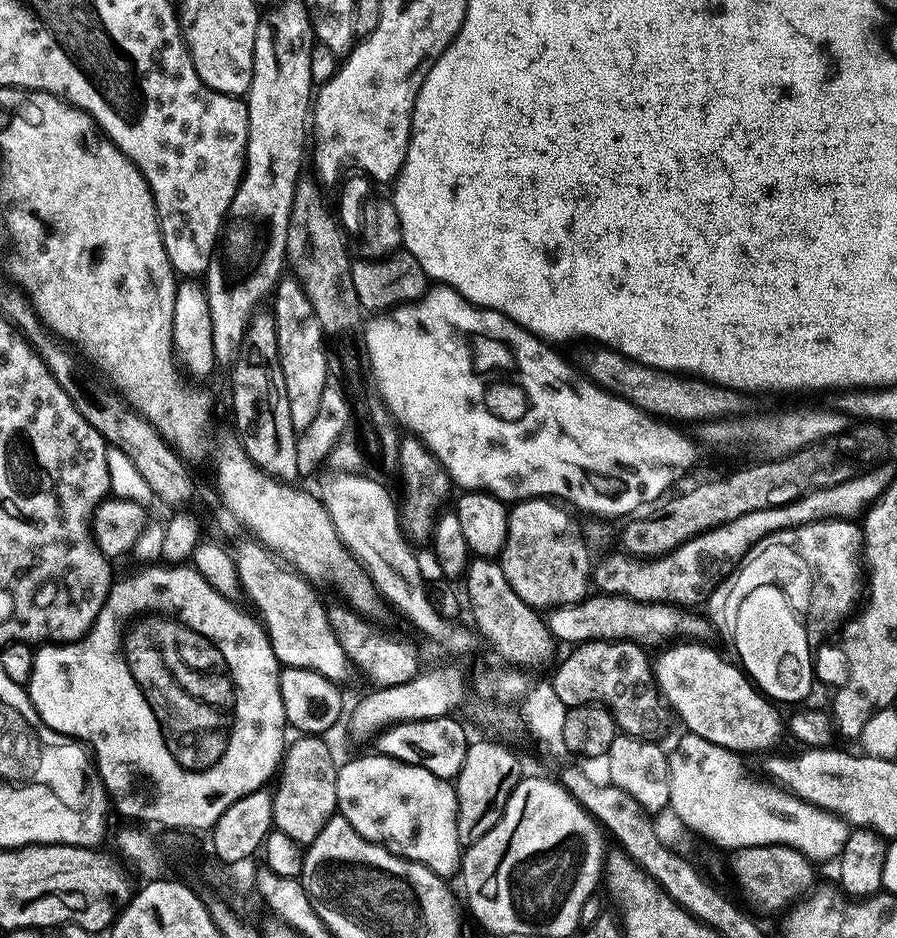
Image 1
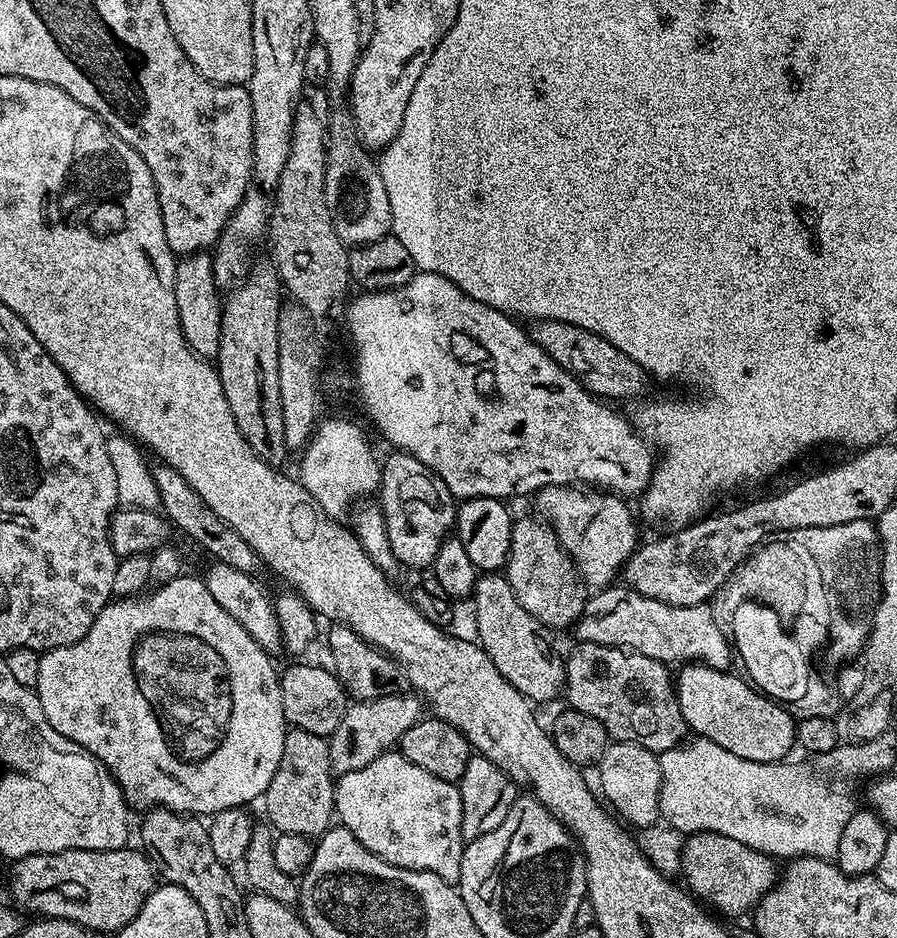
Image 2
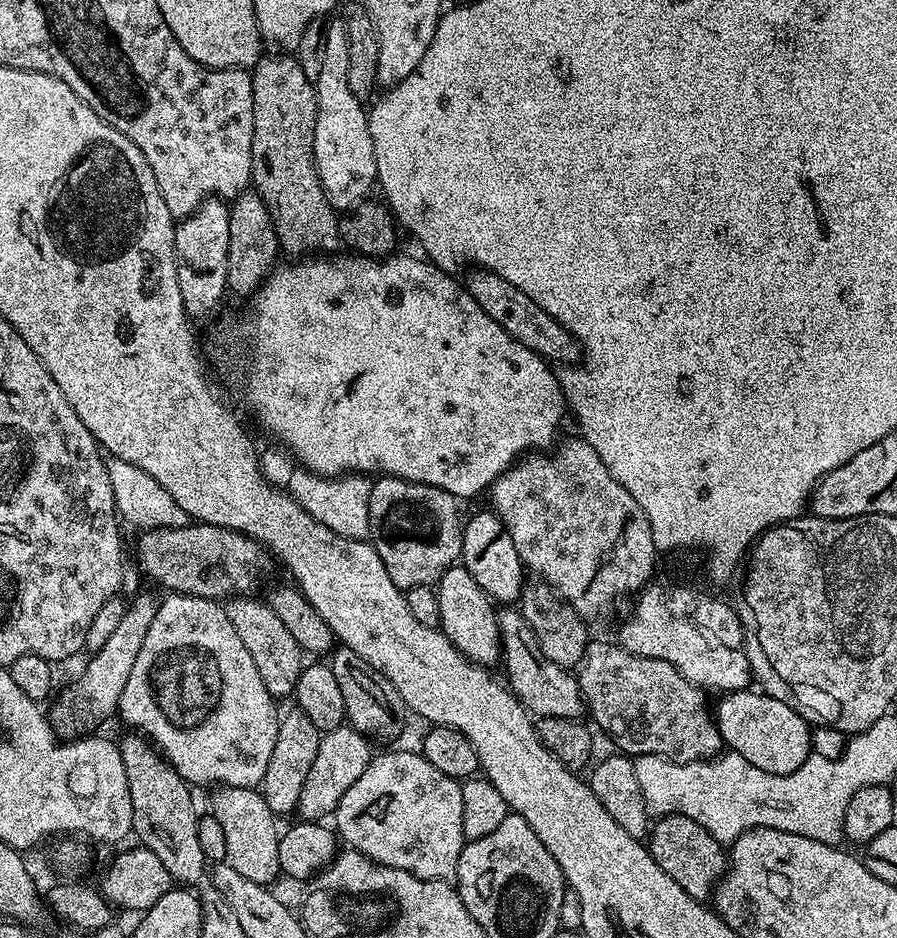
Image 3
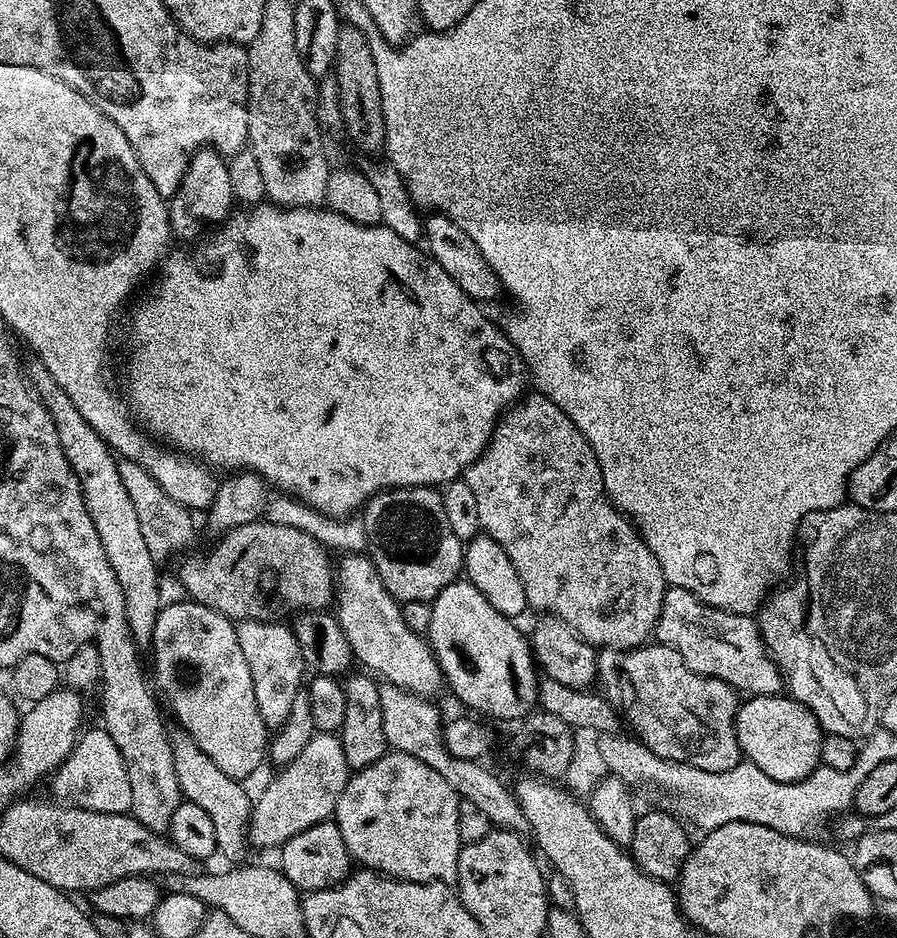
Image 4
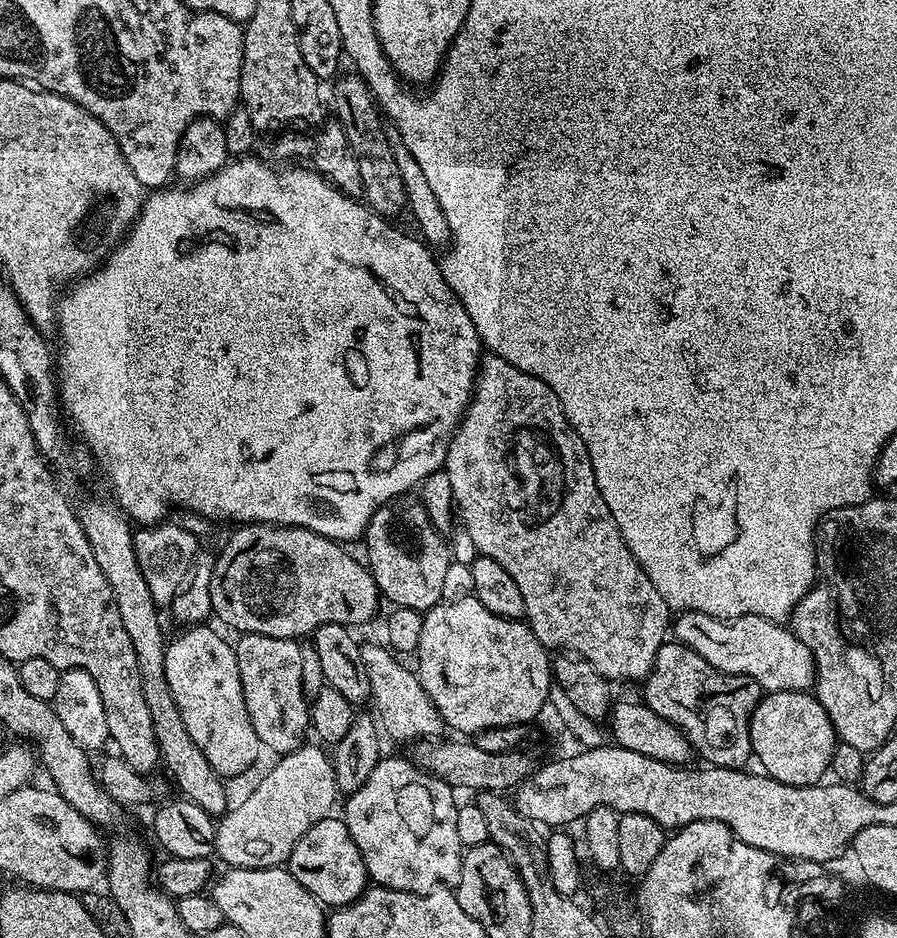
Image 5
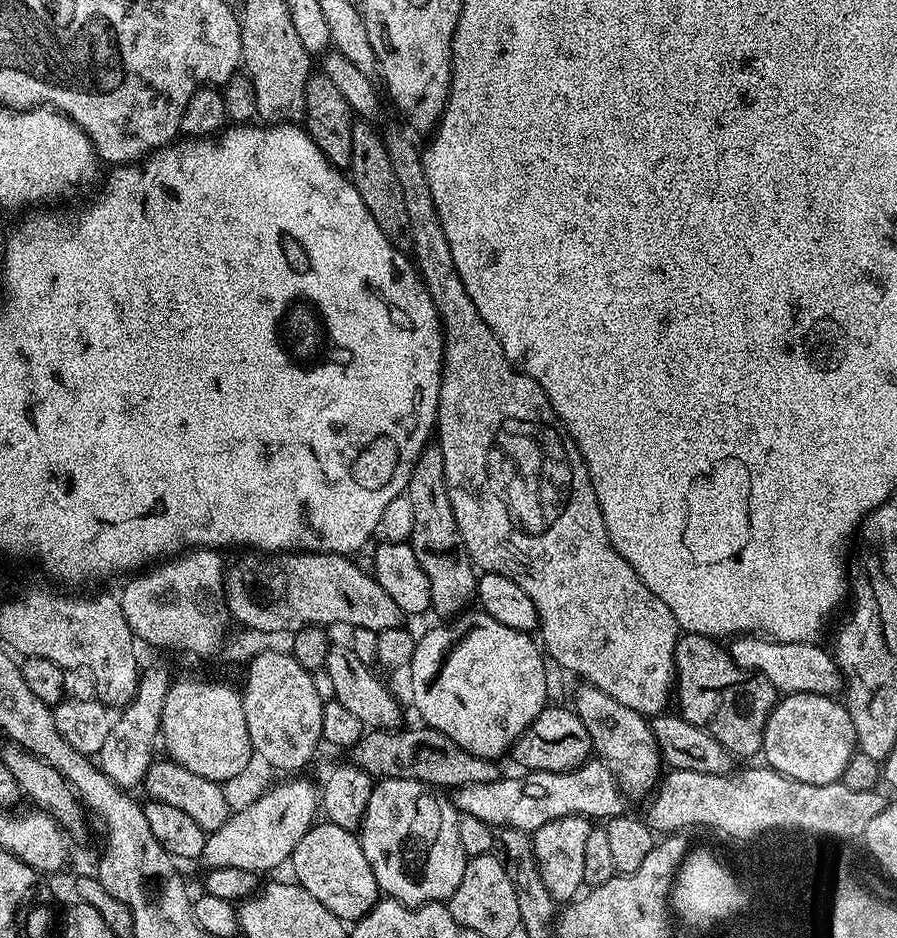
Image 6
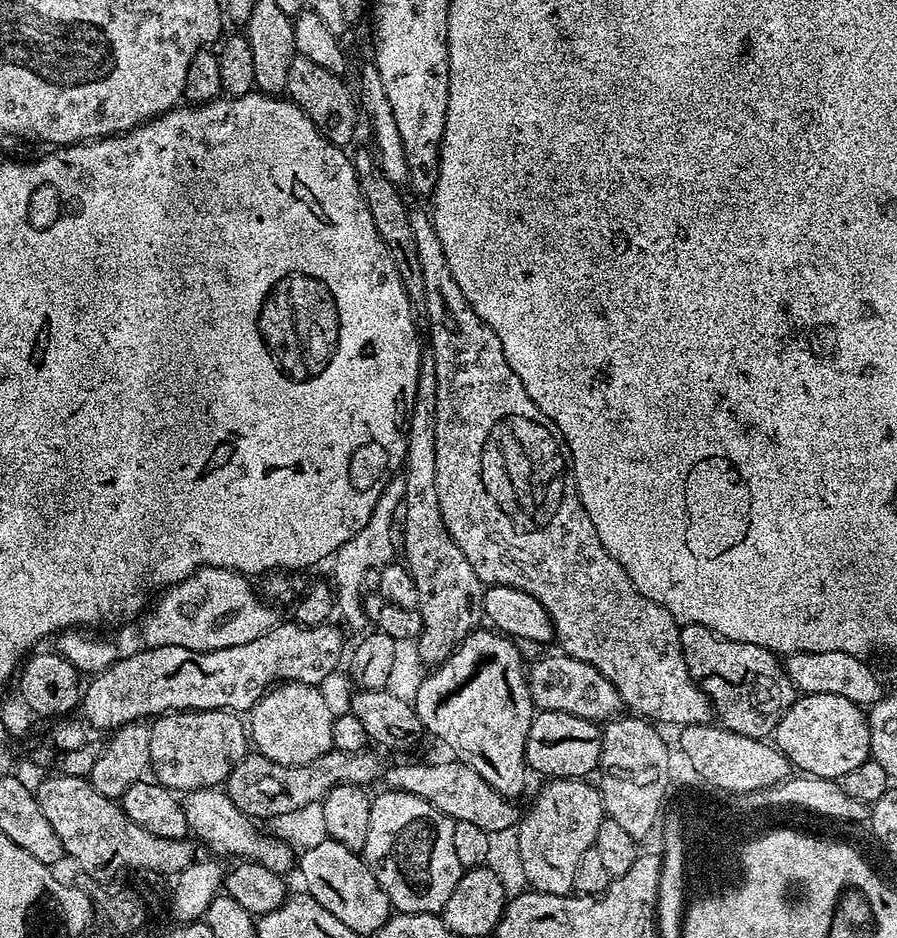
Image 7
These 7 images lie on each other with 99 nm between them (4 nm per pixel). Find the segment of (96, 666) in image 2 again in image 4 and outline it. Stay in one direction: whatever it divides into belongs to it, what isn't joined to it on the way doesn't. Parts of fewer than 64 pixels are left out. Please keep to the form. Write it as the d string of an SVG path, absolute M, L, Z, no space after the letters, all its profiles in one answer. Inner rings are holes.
M165 603L160 609L150 645L150 651L153 652L152 664L156 667L154 684L158 692L160 687L159 695L164 695L172 703L175 723L187 730L190 738L198 742L206 755L214 758L218 770L222 770L230 778L243 781L251 771L265 763L266 753L269 751L270 729L262 722L262 714L258 714L258 706L254 702L254 681L250 679L250 666L246 666L242 646L238 646L236 624L205 604L187 603Z

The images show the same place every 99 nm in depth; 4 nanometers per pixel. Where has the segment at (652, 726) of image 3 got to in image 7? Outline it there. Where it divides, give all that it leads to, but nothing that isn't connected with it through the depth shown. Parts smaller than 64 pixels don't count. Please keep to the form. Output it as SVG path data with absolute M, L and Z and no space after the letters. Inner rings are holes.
M685 624L680 629L680 645L682 654L686 658L686 666L692 675L692 681L698 684L709 700L719 723L732 732L749 736L755 740L764 740L771 737L776 731L776 724L784 715L784 711L798 699L798 690L788 677L785 665L778 661L777 653L769 648L754 646L750 642L725 640L715 632L697 624Z

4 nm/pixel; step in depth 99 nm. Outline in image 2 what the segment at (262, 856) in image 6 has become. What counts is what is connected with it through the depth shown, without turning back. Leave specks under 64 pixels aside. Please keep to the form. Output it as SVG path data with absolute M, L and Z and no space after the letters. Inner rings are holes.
M396 695L379 696L376 700L361 700L349 707L348 713L342 718L340 725L332 731L328 740L329 760L332 763L333 773L343 774L362 770L362 766L374 762L374 758L395 749L399 745L402 734L421 719L422 701L419 696Z

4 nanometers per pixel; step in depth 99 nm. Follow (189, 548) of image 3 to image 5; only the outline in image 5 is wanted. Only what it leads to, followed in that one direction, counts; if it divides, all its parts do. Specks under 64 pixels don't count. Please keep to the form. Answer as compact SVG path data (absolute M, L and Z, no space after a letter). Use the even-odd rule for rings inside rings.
M245 524L235 529L236 533L224 544L224 549L219 550L216 557L216 565L213 570L213 577L210 580L210 602L215 619L218 618L224 624L229 624L236 631L236 634L262 634L270 638L286 638L287 640L299 641L300 636L311 637L312 633L320 629L323 624L364 624L376 616L376 611L382 605L380 588L374 582L371 572L354 562L347 553L343 543L326 538L317 532L311 532L305 528L295 526L281 526L278 524Z

